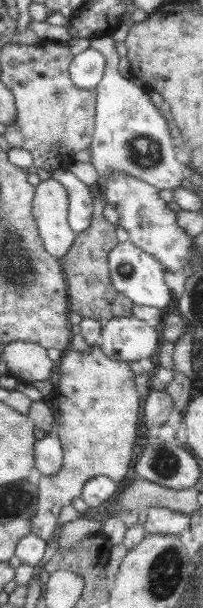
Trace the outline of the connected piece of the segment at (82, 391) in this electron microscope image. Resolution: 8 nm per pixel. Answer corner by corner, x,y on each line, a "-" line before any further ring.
90,346
87,352
81,353
67,349
61,358
61,377
59,385
54,387
55,400
59,402
61,417
57,428
60,445
63,451
63,464
60,471
51,476
42,475
38,486
38,508
35,516
30,519
30,532
39,536
44,541
49,540
56,529
57,519
63,506
71,503
73,498
82,495
83,485
97,475
110,478
118,484
131,475
131,460
133,460
133,444
135,444
135,432
139,422
139,408
143,403
141,394
135,387
136,375
129,368
129,363
109,359
101,346

